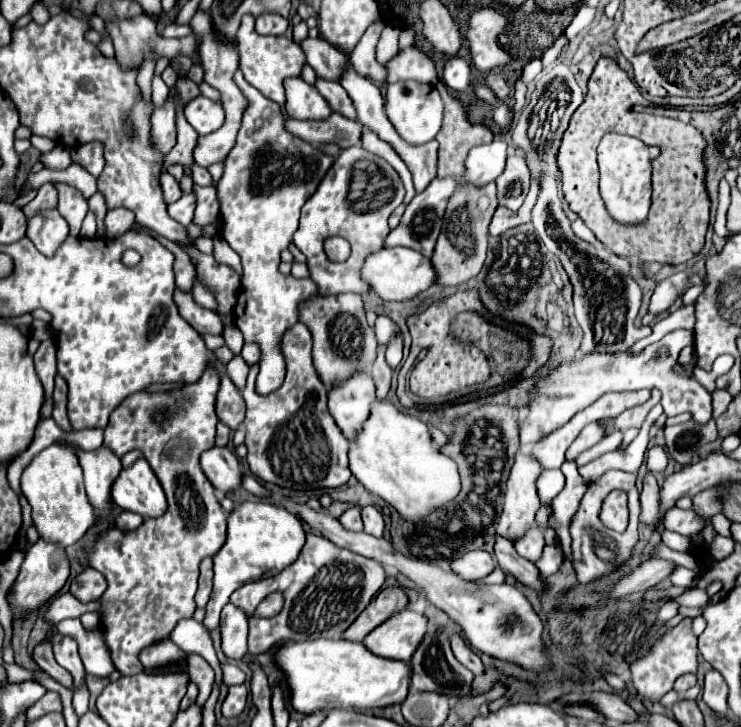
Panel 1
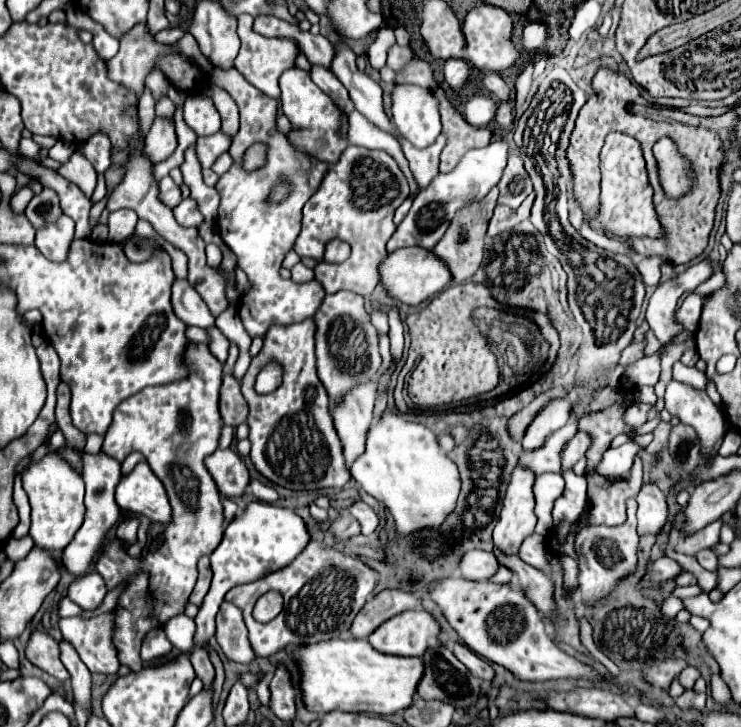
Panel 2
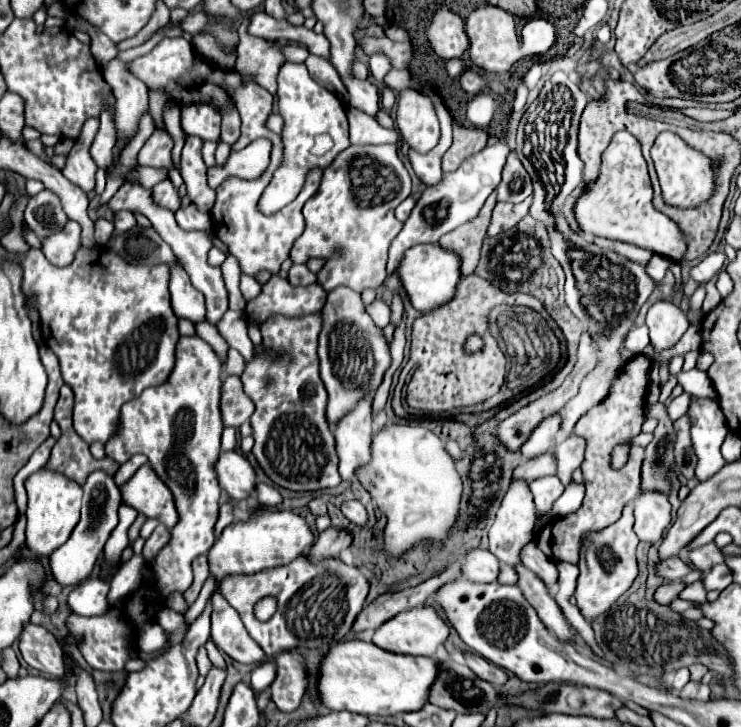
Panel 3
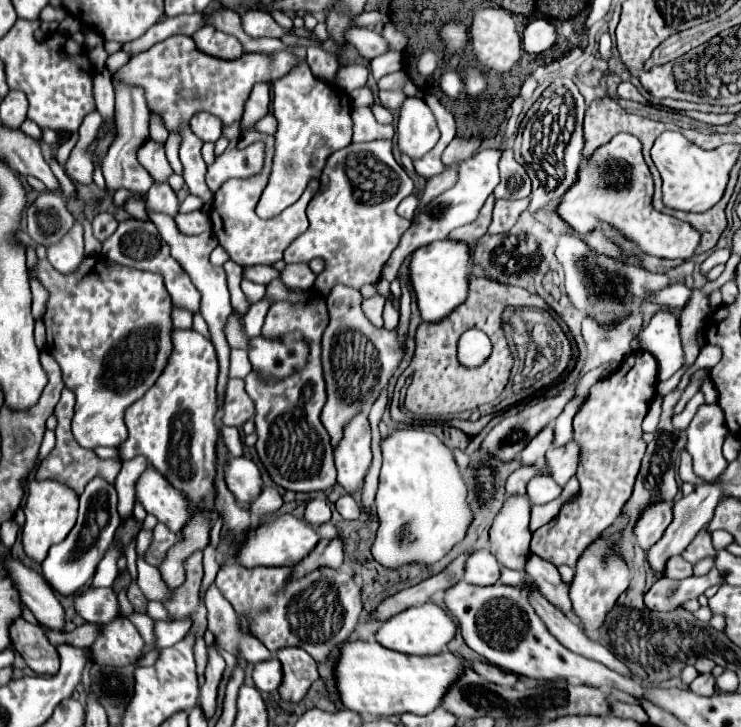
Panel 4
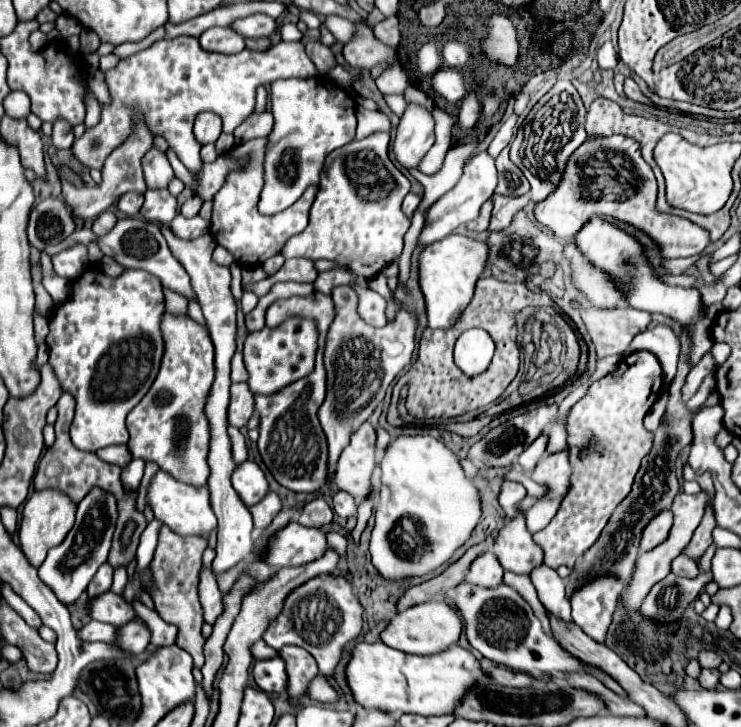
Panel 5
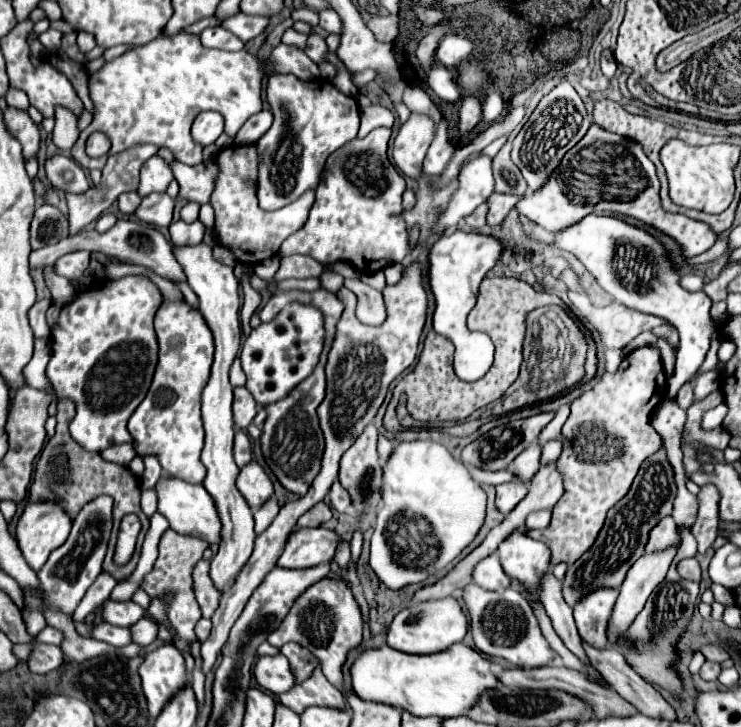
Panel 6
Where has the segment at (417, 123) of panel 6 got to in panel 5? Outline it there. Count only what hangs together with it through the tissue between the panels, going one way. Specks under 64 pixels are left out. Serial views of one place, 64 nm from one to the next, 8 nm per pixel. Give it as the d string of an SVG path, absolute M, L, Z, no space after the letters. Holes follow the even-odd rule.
M408 104L396 128L394 154L406 168L416 168L434 144L434 118L420 104Z

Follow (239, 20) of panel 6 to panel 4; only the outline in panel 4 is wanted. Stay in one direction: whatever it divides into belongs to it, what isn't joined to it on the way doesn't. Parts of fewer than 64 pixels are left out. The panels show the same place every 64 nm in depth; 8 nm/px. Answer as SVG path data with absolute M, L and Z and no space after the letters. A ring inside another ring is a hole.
M254 10L254 12L248 12L246 16L242 16L242 28L252 38L264 38L264 36L282 38L288 34L288 30L278 26L274 22L274 18L264 10Z

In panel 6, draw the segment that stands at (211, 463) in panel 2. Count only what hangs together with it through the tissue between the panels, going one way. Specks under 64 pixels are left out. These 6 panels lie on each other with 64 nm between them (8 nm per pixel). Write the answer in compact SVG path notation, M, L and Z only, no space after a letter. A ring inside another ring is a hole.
M250 462L240 470L236 486L252 510L260 508L274 494L274 486L258 462Z

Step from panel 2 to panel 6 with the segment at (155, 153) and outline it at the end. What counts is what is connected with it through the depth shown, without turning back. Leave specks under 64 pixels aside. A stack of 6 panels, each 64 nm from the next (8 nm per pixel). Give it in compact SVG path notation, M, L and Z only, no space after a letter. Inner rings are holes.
M152 156L142 166L138 192L140 196L148 196L152 192L164 192L172 180L174 176L172 176L170 166L160 156Z

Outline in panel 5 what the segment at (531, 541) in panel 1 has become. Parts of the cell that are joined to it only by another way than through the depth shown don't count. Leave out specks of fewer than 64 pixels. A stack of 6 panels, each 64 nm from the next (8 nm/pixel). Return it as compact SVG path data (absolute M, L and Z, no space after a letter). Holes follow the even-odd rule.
M546 564L536 566L532 572L532 582L536 586L540 602L558 618L572 620L570 618L570 600L566 596L566 580L558 576L558 572Z

